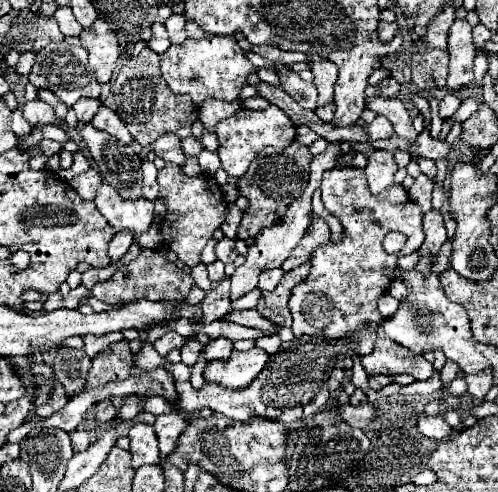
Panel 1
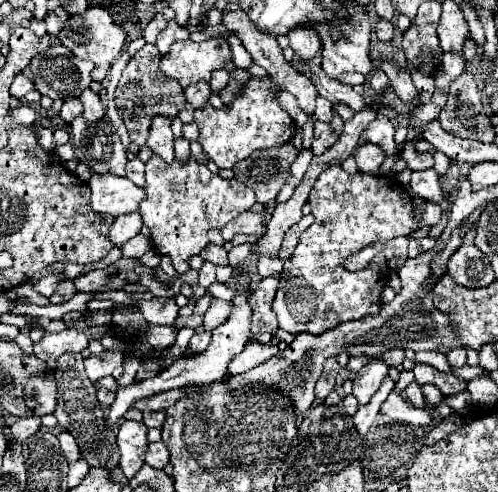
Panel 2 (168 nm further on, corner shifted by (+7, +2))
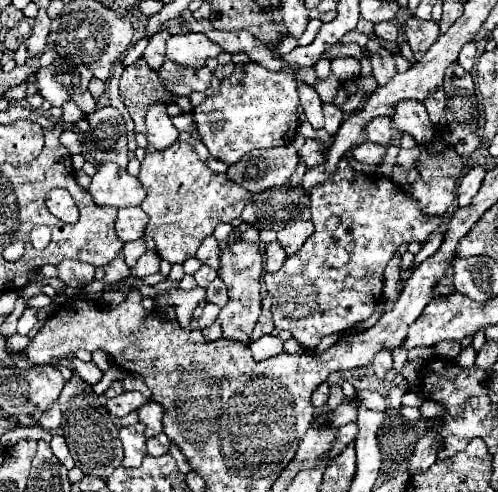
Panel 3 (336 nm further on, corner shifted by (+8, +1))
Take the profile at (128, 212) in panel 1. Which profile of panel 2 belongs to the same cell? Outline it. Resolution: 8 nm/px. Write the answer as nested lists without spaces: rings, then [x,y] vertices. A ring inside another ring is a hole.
[[[93,174],[87,182],[91,188],[91,208],[97,214],[109,214],[113,218],[139,210],[139,202],[145,198],[143,188],[135,186],[129,178],[113,174]]]

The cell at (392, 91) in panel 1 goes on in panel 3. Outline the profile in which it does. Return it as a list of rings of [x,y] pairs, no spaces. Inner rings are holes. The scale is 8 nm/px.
[[[370,41],[366,45],[368,53],[370,53],[370,61],[372,61],[372,75],[376,77],[378,85],[386,85],[394,75],[396,75],[396,63],[394,63],[394,55],[384,49],[380,43]]]

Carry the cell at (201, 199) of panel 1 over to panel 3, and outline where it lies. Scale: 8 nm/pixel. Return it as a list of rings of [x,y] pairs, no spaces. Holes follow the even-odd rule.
[[[172,143],[164,151],[146,147],[146,157],[138,173],[138,181],[146,189],[142,211],[148,213],[150,221],[144,235],[152,237],[156,251],[170,263],[184,263],[196,253],[204,237],[212,235],[220,221],[230,223],[240,217],[246,201],[252,197],[244,187],[230,181],[224,173],[212,173],[208,165],[196,155],[190,143]]]

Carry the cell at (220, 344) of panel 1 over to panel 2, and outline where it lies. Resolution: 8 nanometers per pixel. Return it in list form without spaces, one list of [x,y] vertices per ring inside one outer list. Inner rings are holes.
[[[243,274],[243,276],[237,278],[235,282],[237,282],[241,288],[237,290],[237,296],[235,296],[235,300],[233,300],[233,310],[231,310],[231,314],[229,314],[229,320],[213,330],[213,336],[211,336],[209,346],[207,346],[203,352],[199,352],[199,354],[191,354],[191,356],[179,358],[173,366],[169,366],[167,370],[163,370],[161,374],[157,374],[157,376],[153,376],[153,378],[149,378],[149,380],[141,380],[141,382],[129,384],[129,386],[121,386],[119,392],[117,392],[117,396],[115,396],[115,402],[111,404],[109,416],[105,418],[107,430],[113,430],[113,426],[121,422],[121,418],[125,416],[125,412],[127,412],[129,408],[133,408],[133,404],[135,404],[137,400],[141,400],[141,398],[151,398],[151,396],[155,396],[155,394],[159,394],[159,392],[167,392],[167,390],[173,390],[173,388],[183,388],[183,386],[187,386],[187,384],[219,382],[221,378],[227,376],[227,364],[229,364],[229,360],[231,360],[235,354],[239,354],[239,352],[245,348],[245,344],[249,342],[249,338],[251,338],[251,330],[249,330],[249,328],[251,328],[251,326],[249,326],[251,308],[249,308],[249,304],[247,304],[247,292],[243,290],[243,288],[251,282],[251,278],[249,278],[247,274]]]

